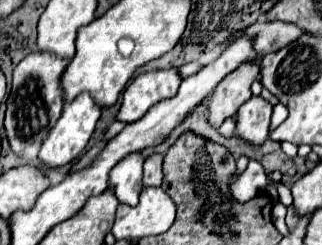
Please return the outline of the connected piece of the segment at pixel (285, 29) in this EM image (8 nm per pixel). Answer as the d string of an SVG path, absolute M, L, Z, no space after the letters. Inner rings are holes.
M260 19L258 23L250 25L244 31L238 31L234 37L238 35L252 35L254 43L256 43L256 51L260 55L266 55L270 51L276 51L284 45L288 45L290 41L298 39L302 33L302 29L294 27L292 23L280 23L280 21L264 21Z

